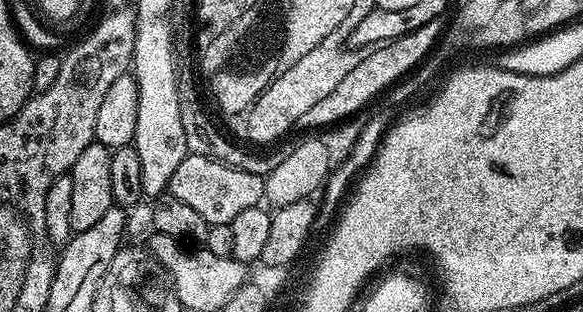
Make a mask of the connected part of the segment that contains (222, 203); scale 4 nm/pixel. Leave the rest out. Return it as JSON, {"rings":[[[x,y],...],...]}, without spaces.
{"rings":[[[188,153],[184,161],[180,161],[176,173],[172,173],[168,194],[200,213],[206,223],[224,225],[230,224],[243,209],[257,207],[265,200],[266,181],[256,173],[244,173],[244,169],[232,169],[215,159]]]}

